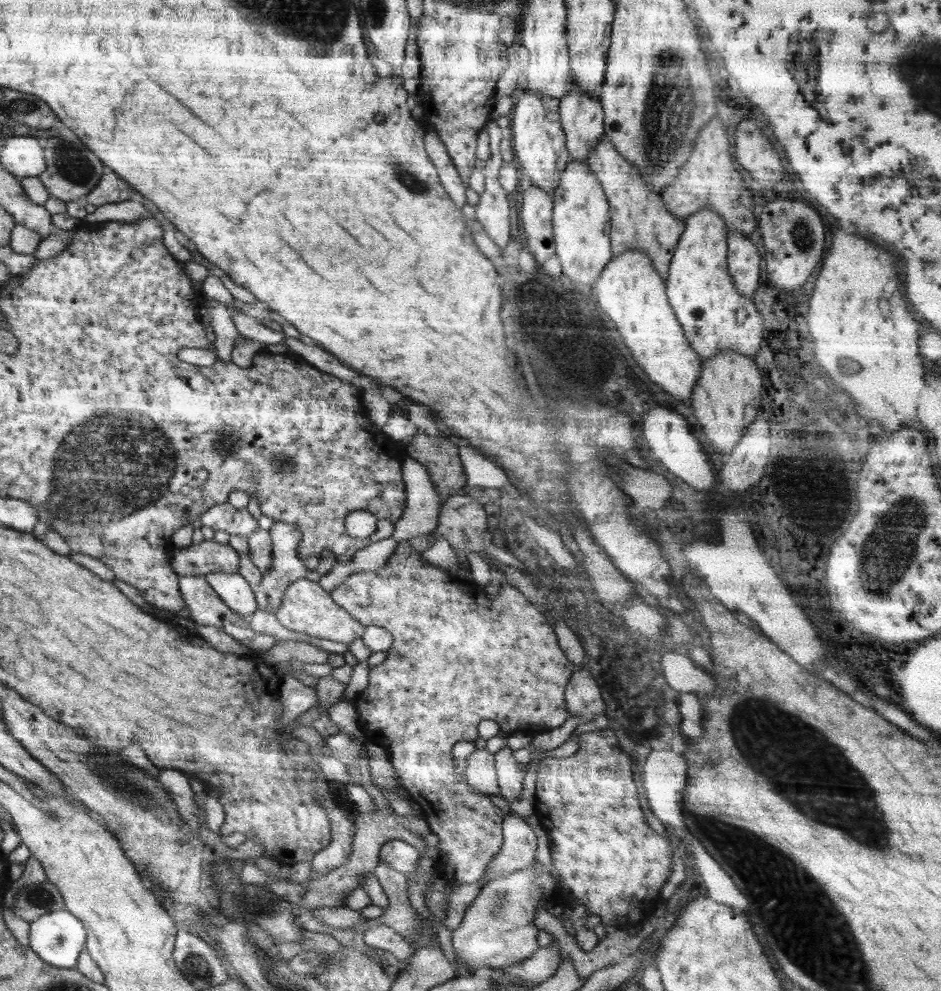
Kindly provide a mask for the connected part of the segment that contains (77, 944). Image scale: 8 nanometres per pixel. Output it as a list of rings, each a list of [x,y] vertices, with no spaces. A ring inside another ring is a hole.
[[[67,909],[48,913],[30,923],[30,950],[58,968],[76,968],[87,941],[82,921]]]

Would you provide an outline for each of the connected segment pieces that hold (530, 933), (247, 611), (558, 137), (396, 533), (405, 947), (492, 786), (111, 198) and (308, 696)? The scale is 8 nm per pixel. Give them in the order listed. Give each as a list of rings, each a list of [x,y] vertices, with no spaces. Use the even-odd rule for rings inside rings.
[[[497,859],[493,860],[480,878],[479,882],[483,887],[466,910],[460,926],[452,930],[452,944],[458,958],[464,960],[470,970],[478,973],[484,967],[507,968],[532,956],[539,949],[539,929],[534,925],[534,908],[540,900],[546,899],[540,887],[534,883],[538,874],[536,866],[540,863],[535,859],[524,870],[492,877],[491,869],[495,861]]]
[[[209,572],[204,578],[233,613],[248,617],[256,612],[253,587],[240,573]]]
[[[524,92],[512,106],[508,134],[511,137],[520,173],[528,175],[532,183],[544,190],[550,198],[554,198],[555,188],[559,186],[563,170],[571,160],[561,127],[559,100],[540,93]]]
[[[409,456],[402,461],[406,506],[390,536],[397,543],[432,533],[438,526],[442,506],[426,467]]]
[[[377,924],[363,933],[364,942],[373,948],[381,948],[394,954],[400,966],[409,963],[409,958],[418,949],[407,943],[394,929],[385,924]]]
[[[481,744],[467,758],[467,783],[480,795],[501,796],[496,774],[495,755]]]
[[[112,171],[102,176],[98,186],[86,196],[86,202],[98,207],[130,200],[134,198],[134,194],[130,192],[130,187],[132,188],[130,184],[126,184]]]
[[[284,675],[280,685],[280,702],[283,706],[283,713],[279,718],[278,726],[284,728],[299,714],[318,705],[316,695],[315,687],[308,688],[293,676]]]

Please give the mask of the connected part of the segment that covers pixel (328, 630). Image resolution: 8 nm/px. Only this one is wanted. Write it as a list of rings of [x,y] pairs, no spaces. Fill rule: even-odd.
[[[299,578],[290,583],[282,597],[280,606],[274,611],[282,626],[296,632],[304,633],[316,638],[333,640],[350,646],[353,640],[360,639],[365,626],[360,624],[349,612],[338,606],[331,594],[324,590],[317,582],[307,578]]]

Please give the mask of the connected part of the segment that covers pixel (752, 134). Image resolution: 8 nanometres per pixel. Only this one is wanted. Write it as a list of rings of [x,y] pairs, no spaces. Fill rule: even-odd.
[[[742,120],[736,132],[736,146],[733,154],[738,162],[757,182],[774,186],[784,176],[784,168],[778,152],[764,136],[756,120]]]

